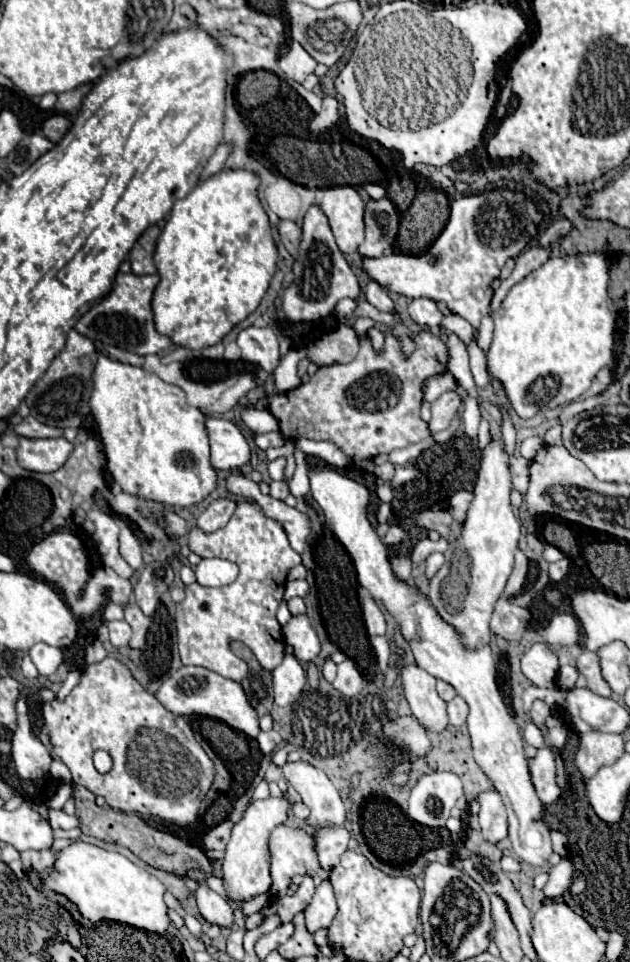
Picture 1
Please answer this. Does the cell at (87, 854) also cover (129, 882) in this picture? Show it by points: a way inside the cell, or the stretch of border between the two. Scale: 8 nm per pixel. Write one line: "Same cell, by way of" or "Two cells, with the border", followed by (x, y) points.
Same cell, by way of (108, 868)

